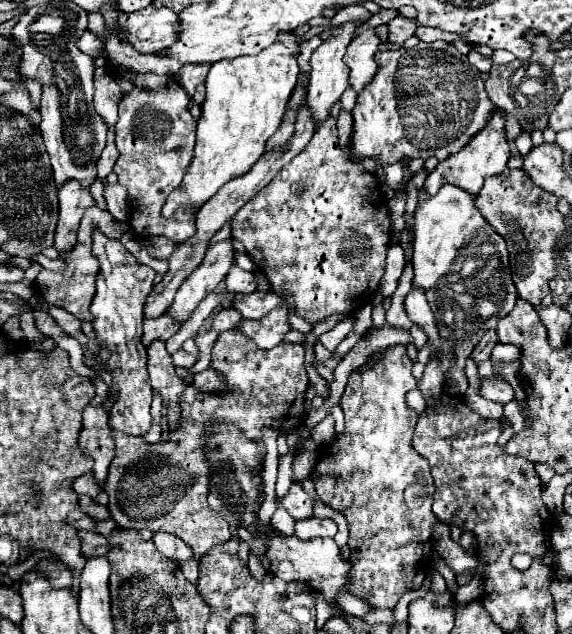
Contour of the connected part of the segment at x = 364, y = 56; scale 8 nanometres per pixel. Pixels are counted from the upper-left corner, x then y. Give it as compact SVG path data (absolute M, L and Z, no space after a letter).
M371 29L371 31L365 31L359 37L355 37L347 47L347 53L343 59L351 69L349 85L355 93L361 93L373 81L373 75L377 73L377 63L375 63L373 55L377 53L379 43L381 43L381 39Z

